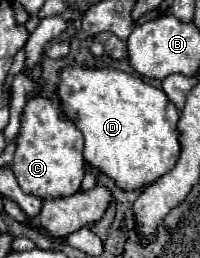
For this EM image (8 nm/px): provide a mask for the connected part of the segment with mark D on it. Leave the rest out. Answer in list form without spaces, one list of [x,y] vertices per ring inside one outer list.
[[[65,66],[59,70],[57,102],[63,112],[63,118],[79,126],[85,138],[85,166],[95,172],[109,176],[121,190],[133,192],[149,186],[163,174],[167,174],[179,158],[179,140],[177,140],[177,120],[179,110],[167,100],[165,92],[133,78],[131,74],[115,68],[89,68],[89,66]]]

